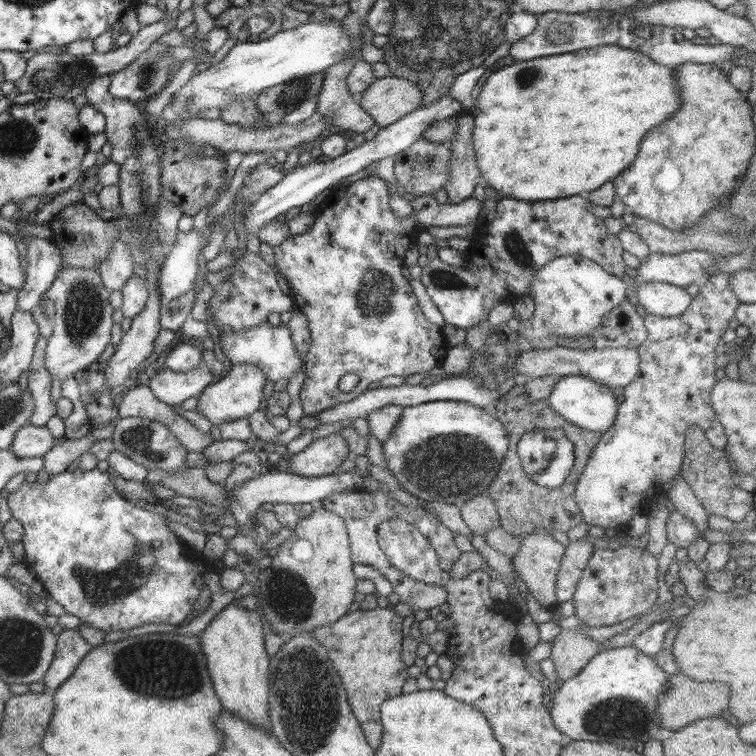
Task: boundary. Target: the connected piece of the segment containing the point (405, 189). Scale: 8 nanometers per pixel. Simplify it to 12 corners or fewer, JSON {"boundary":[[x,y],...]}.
{"boundary":[[419,138],[393,157],[405,196],[434,195],[451,151]]}

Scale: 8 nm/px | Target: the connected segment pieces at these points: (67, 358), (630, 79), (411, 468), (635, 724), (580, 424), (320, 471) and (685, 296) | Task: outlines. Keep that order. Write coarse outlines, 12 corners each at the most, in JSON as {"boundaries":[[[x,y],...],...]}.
{"boundaries":[[[63,267],[43,296],[43,368],[62,381],[110,343],[98,269]],[[620,46],[515,62],[474,104],[492,193],[586,196],[680,103]],[[402,407],[381,444],[409,494],[461,506],[508,445],[489,409]],[[631,644],[601,649],[553,694],[566,740],[657,738],[665,674]],[[558,377],[546,401],[579,429],[605,432],[618,407],[611,389]],[[331,433],[290,455],[286,471],[304,478],[332,474],[346,459]],[[637,283],[632,293],[646,314],[679,316],[692,299],[685,288]]]}

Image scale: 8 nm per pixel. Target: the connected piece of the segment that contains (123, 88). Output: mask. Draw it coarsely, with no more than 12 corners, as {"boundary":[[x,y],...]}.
{"boundary":[[154,41],[111,74],[109,94],[137,103],[178,65]]}

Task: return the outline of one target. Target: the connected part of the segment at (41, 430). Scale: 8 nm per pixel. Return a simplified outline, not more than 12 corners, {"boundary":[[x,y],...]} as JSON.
{"boundary":[[23,424],[8,450],[17,458],[42,457],[53,446],[45,426]]}

